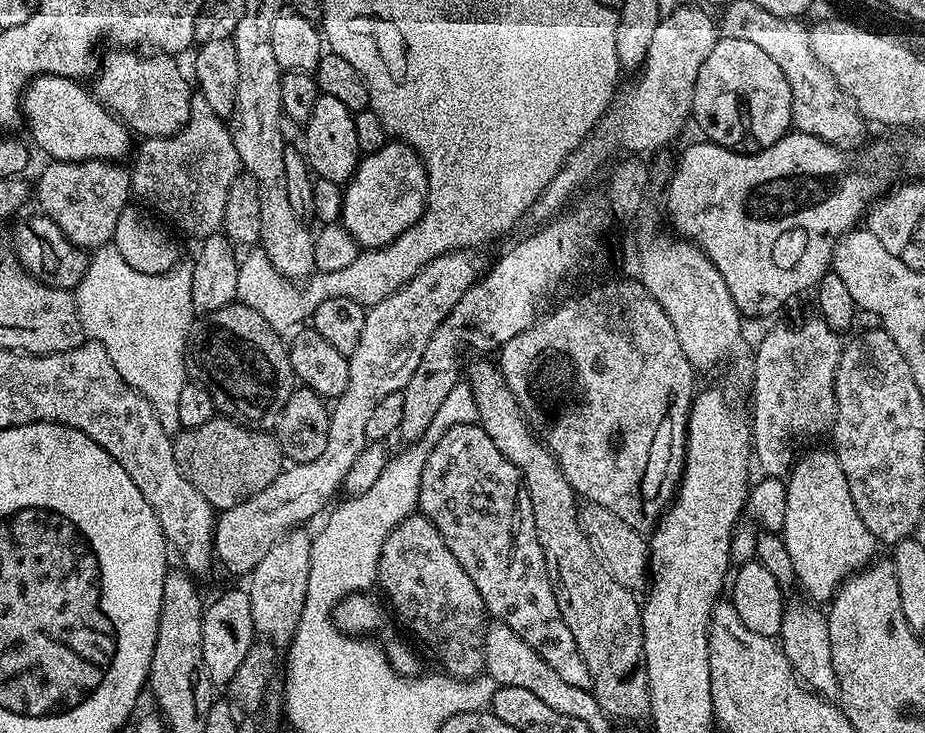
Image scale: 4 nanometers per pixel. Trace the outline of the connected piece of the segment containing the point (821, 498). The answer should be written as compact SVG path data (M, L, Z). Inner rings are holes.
M812 446L807 449L793 464L790 475L787 477L786 483L788 486L788 493L786 494L786 526L782 533L784 541L786 542L786 551L790 553L790 562L794 562L794 574L796 575L796 584L799 587L804 587L808 591L807 599L812 602L831 601L832 597L836 595L836 591L842 587L844 581L850 576L856 575L862 568L868 567L877 559L878 541L874 538L874 534L870 534L870 530L866 530L866 522L862 522L862 518L858 514L858 510L854 506L854 498L850 498L850 482L846 482L846 474L842 474L842 466L838 462L835 451L831 447L816 448L820 446Z

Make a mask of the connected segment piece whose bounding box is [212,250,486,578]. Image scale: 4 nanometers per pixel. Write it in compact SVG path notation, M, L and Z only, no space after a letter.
M465 250L435 256L413 280L365 311L366 326L362 326L360 345L348 357L350 386L346 386L344 393L330 408L330 434L326 450L314 458L314 462L285 467L278 478L266 486L266 490L246 498L246 502L238 506L223 509L217 515L212 547L218 564L226 571L241 578L247 577L256 569L258 562L270 554L270 546L274 546L274 542L288 532L297 531L307 520L314 519L333 503L332 495L341 491L354 458L358 458L370 442L366 438L370 410L374 410L386 394L403 392L414 370L418 370L418 362L422 362L426 342L430 342L434 330L438 330L450 310L458 306L458 298L462 298L462 294L470 290L470 286L485 271L486 263L480 254L476 250Z

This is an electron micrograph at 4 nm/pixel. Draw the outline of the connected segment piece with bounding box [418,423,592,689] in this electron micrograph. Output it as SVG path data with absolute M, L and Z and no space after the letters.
M479 423L454 426L433 443L422 470L418 512L434 522L438 534L442 534L454 558L458 558L462 570L470 574L470 582L474 582L474 586L478 586L478 594L482 594L487 615L493 621L510 626L510 630L514 630L526 646L534 646L534 650L538 650L538 654L542 654L542 658L558 670L558 675L568 685L591 689L590 670L586 670L586 662L582 662L574 634L570 634L570 626L566 626L562 610L558 610L558 602L554 598L544 551L542 546L538 546L534 510L530 510L530 494L524 489L524 479L514 462L505 458L502 450L490 442L490 434L486 434Z

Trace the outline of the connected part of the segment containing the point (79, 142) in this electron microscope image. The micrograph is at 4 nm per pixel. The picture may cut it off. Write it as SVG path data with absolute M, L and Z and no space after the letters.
M38 75L29 80L22 93L22 120L26 128L28 124L31 143L36 143L48 155L49 161L123 161L123 156L133 151L133 133L84 86L81 81L65 76Z

